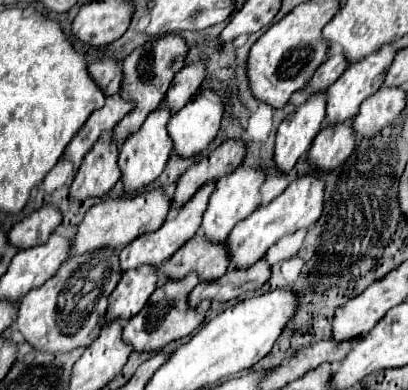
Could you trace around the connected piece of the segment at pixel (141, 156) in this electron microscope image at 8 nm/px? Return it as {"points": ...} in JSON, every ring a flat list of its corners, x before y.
{"points":[[161,104,161,108,151,112,149,118,143,122,143,126,137,132,129,134,129,138,119,148,119,168,123,172,121,182,127,192,135,192,139,188,145,188,163,172,163,168,173,152,173,140,167,134,169,118,171,118,171,110,165,104]]}

